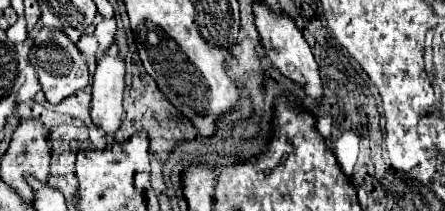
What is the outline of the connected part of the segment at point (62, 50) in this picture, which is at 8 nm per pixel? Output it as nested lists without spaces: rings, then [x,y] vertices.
[[[40,27],[40,29],[42,29],[40,35],[34,39],[34,47],[32,47],[34,53],[30,53],[30,63],[36,69],[46,99],[50,103],[60,103],[62,99],[74,95],[76,91],[88,85],[88,65],[82,53],[76,49],[76,45],[62,31],[48,27]]]

